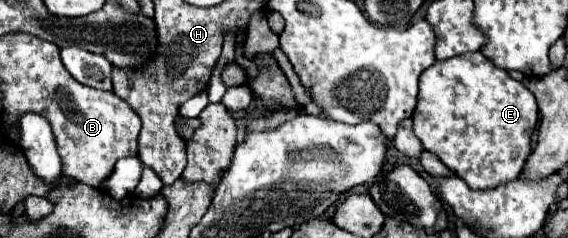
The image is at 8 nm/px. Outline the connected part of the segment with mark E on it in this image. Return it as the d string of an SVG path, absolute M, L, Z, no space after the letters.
M458 54L450 60L444 60L444 62L434 62L428 70L422 72L420 76L420 94L418 94L418 106L414 110L414 134L420 138L420 142L424 144L424 148L432 154L436 154L458 178L462 178L466 184L470 184L470 188L494 188L494 184L506 184L506 180L514 180L520 176L522 168L524 168L524 162L532 150L530 146L530 138L532 138L532 128L536 128L538 124L538 106L536 106L536 98L534 94L518 80L510 78L506 70L498 68L492 64L492 60L488 60L484 54Z

